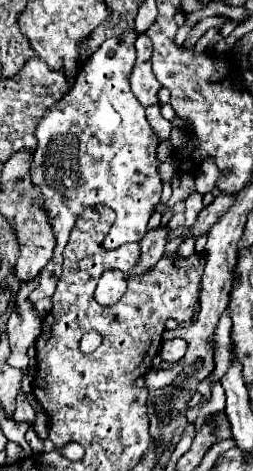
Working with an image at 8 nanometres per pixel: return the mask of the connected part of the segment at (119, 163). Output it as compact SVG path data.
M127 31L121 37L103 41L99 51L83 63L69 93L47 111L35 129L39 145L33 155L31 179L41 187L57 245L53 259L39 275L41 281L37 289L29 295L33 303L55 293L63 267L63 247L67 245L71 227L75 227L75 219L85 207L91 207L91 203L107 203L117 213L117 221L107 239L109 249L115 249L143 239L149 217L159 205L159 137L145 117L145 107L131 95L129 83L131 67L135 65L135 39L137 33Z

